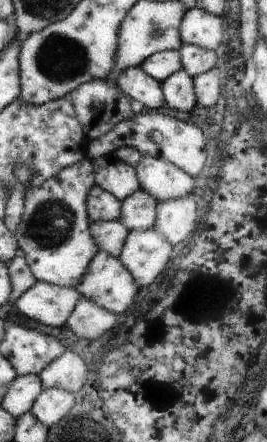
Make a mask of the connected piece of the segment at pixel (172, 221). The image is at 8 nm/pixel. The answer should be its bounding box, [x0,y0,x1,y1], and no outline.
[153,194,196,247]

